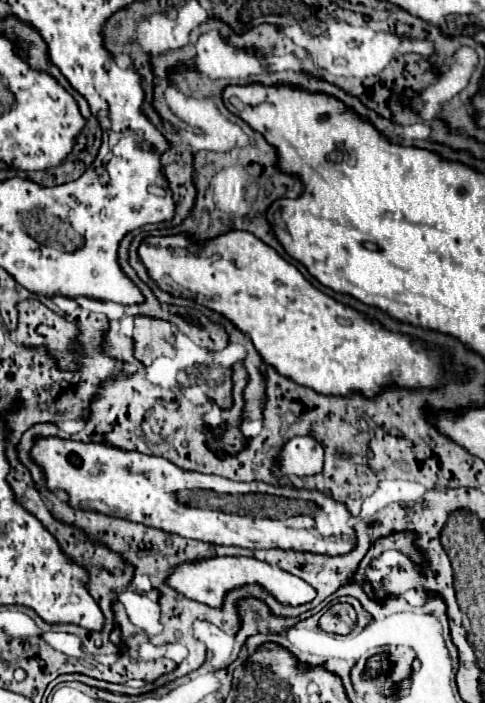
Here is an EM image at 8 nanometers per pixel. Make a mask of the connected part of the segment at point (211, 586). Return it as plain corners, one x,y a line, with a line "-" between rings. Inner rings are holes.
212,558
208,562
196,562
196,566
178,566
174,570
174,574
170,574
168,584
172,588
176,588
180,594
184,594
186,598
204,602
204,604
218,608
218,610
222,608
224,596
230,590
248,586
248,584
262,586
284,606
300,606
300,604
308,604
316,598
316,590
308,582
304,582
302,578
288,574
280,568
272,568
270,564
254,560
254,558

